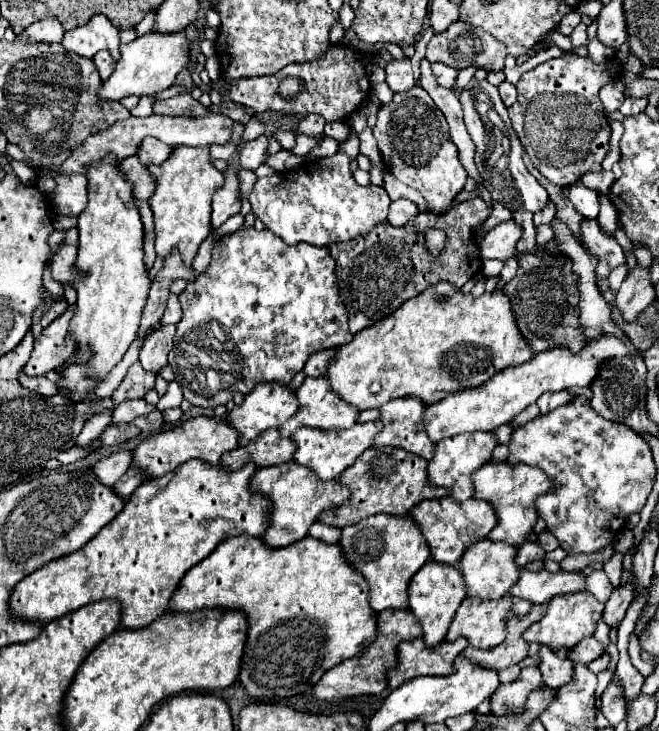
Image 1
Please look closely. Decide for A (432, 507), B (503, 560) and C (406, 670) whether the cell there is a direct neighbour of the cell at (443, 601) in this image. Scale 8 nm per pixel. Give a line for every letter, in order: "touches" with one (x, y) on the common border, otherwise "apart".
A: touches (442, 563)
B: touches (463, 579)
C: touches (433, 646)

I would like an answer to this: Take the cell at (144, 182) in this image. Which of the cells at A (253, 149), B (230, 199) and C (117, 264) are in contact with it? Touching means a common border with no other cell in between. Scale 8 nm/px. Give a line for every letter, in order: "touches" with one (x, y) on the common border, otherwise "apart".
A: apart
B: apart
C: touches (126, 180)

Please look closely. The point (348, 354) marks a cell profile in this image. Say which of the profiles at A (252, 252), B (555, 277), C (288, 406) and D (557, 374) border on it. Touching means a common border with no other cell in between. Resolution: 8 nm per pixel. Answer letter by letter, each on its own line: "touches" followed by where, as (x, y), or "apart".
A: touches (344, 343)
B: touches (516, 323)
C: apart
D: touches (481, 384)

